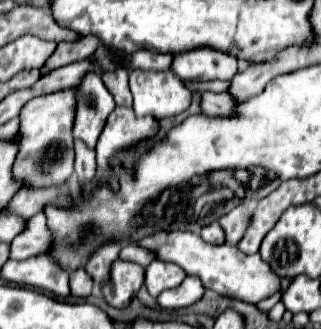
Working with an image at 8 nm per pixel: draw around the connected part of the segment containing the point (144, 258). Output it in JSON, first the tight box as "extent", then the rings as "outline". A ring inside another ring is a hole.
{"extent":[119,244,155,266],"outline":[[[133,244],[123,246],[121,252],[119,252],[119,258],[123,258],[123,260],[131,260],[131,262],[137,262],[137,264],[141,264],[141,266],[147,266],[151,260],[155,260],[155,256],[153,256],[149,250],[139,248],[139,246],[133,246]]]}

